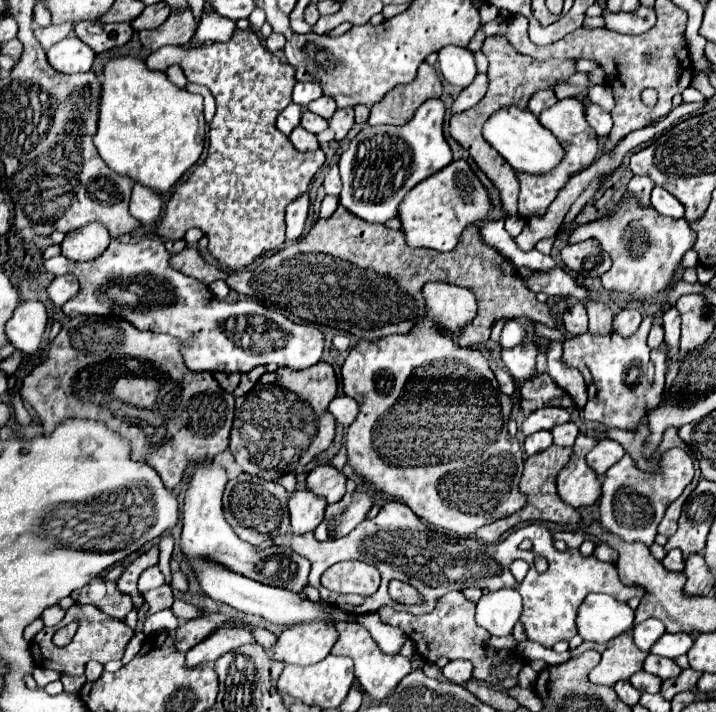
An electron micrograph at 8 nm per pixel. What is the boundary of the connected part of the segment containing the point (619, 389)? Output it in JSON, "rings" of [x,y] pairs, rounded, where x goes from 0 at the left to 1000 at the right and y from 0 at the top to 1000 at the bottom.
{"rings":[[[902,444],[891,466],[877,475],[869,475],[863,469],[830,472],[818,466],[788,480],[788,511],[796,517],[807,517],[821,539],[821,565],[816,570],[818,590],[841,593],[849,601],[888,607],[894,596],[902,596],[905,579],[925,567],[927,531],[913,531],[913,537],[905,539],[902,528],[908,511],[908,489],[902,483],[902,475],[911,452],[913,445]]]}

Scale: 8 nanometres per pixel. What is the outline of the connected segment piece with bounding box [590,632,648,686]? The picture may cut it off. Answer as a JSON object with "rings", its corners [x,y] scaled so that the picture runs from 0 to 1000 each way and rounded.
{"rings":[[[877,888],[866,890],[844,913],[838,933],[827,938],[824,955],[841,963],[858,963],[863,955],[880,955],[885,944],[897,941],[902,921],[905,916],[894,916]]]}

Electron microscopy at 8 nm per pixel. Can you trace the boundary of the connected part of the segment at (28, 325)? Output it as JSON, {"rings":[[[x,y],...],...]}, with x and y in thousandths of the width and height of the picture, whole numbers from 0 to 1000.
{"rings":[[[28,424],[28,433],[8,452],[8,469],[14,483],[34,494],[47,497],[56,489],[67,441],[59,424]]]}

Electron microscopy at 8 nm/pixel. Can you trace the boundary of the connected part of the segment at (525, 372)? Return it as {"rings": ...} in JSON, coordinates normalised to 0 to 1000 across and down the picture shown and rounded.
{"rings":[[[729,480],[712,492],[701,492],[701,506],[721,534],[737,534],[749,525],[749,503],[754,497],[751,480]]]}

